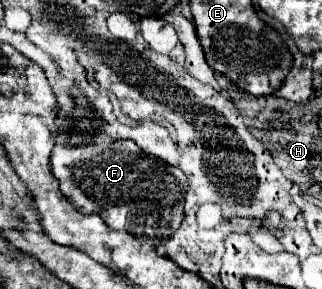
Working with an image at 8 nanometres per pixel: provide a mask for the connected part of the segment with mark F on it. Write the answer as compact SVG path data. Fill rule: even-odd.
M114 141L110 145L62 147L54 145L50 169L60 183L64 197L84 215L100 215L112 229L126 229L136 239L162 245L184 219L184 197L188 181L180 169L146 155L134 141Z

